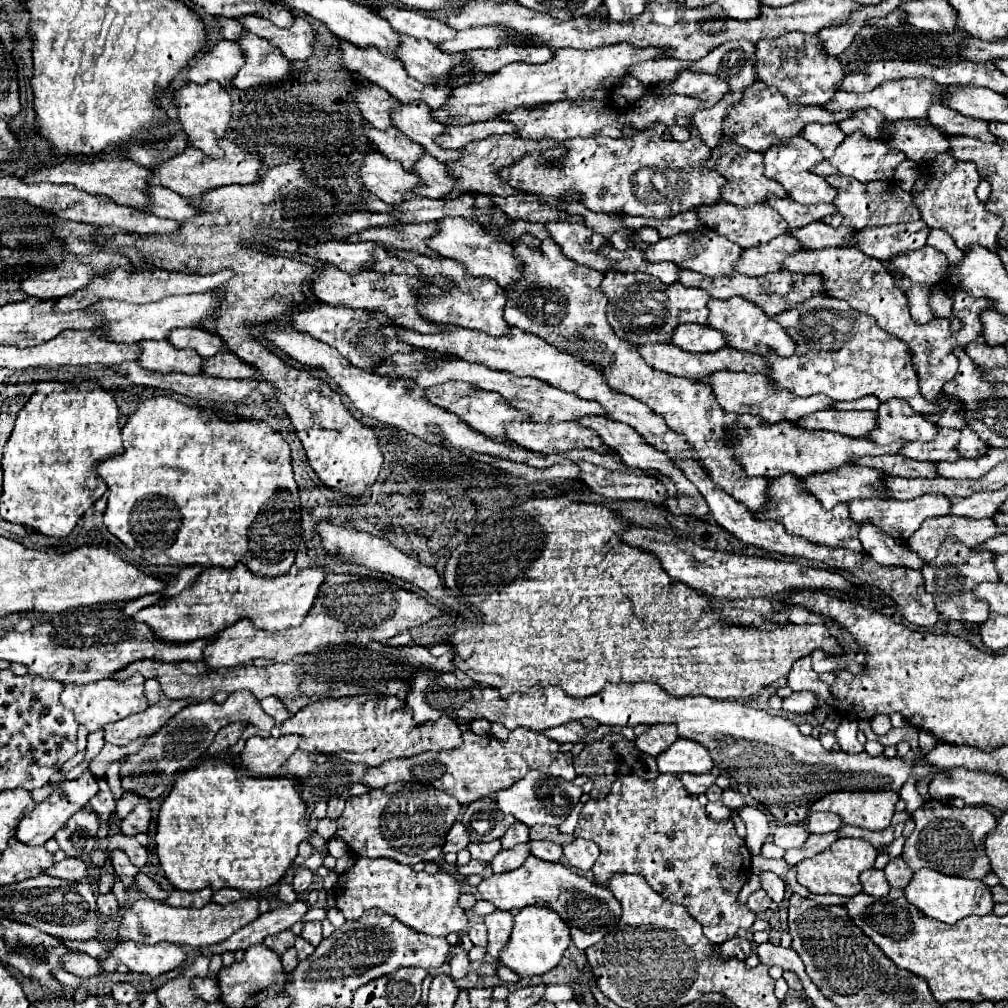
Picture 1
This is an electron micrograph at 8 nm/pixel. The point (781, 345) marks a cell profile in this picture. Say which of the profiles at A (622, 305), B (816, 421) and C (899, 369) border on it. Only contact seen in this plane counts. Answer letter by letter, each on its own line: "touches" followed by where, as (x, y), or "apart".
A: touches (708, 311)
B: apart
C: touches (791, 339)

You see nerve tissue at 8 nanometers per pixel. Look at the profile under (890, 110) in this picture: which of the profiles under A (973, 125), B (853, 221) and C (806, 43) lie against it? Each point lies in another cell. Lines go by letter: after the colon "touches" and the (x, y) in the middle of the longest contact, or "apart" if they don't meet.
A: touches (932, 105)
B: apart
C: touches (830, 99)

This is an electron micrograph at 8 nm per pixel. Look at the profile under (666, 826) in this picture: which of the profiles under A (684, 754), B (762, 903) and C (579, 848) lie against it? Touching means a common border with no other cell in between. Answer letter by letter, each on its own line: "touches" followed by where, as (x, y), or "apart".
A: touches (669, 773)
B: touches (751, 910)
C: touches (595, 843)

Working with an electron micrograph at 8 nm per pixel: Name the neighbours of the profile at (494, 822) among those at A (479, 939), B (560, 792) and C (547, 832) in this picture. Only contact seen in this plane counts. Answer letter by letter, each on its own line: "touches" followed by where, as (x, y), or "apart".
A: apart
B: touches (500, 809)
C: apart

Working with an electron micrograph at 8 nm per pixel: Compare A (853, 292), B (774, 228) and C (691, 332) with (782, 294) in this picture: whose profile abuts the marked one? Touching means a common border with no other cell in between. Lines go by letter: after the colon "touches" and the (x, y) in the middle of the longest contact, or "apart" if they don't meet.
A: touches (807, 273)
B: apart
C: apart

